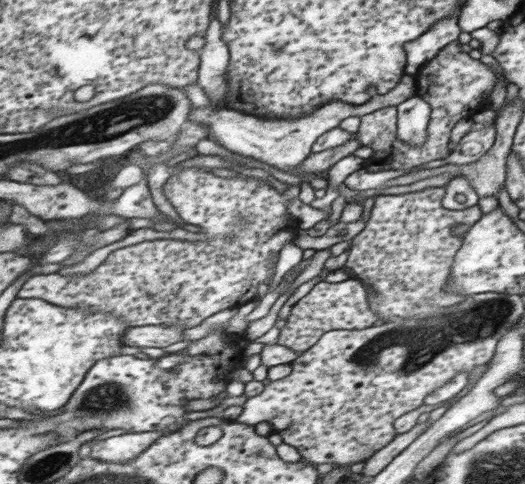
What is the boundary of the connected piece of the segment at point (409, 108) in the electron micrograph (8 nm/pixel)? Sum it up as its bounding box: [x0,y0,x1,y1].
[395,96,430,148]

